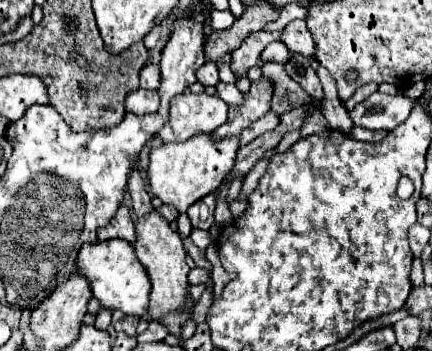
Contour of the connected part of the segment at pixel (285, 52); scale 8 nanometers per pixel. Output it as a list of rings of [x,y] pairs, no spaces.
[[[270,42],[270,46],[266,46],[266,50],[262,50],[262,62],[280,62],[286,64],[290,56],[290,50],[282,44],[282,42]]]

